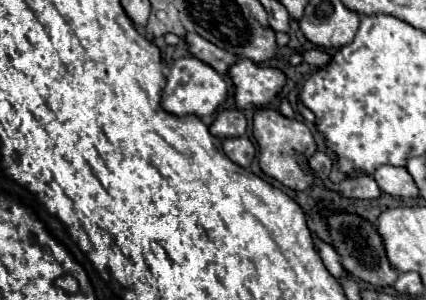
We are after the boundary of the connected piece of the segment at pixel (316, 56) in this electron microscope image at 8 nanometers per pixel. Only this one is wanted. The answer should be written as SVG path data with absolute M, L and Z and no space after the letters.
M307 50L307 52L303 52L303 58L305 58L305 62L319 66L319 68L323 68L329 62L329 54L321 52L321 50Z

